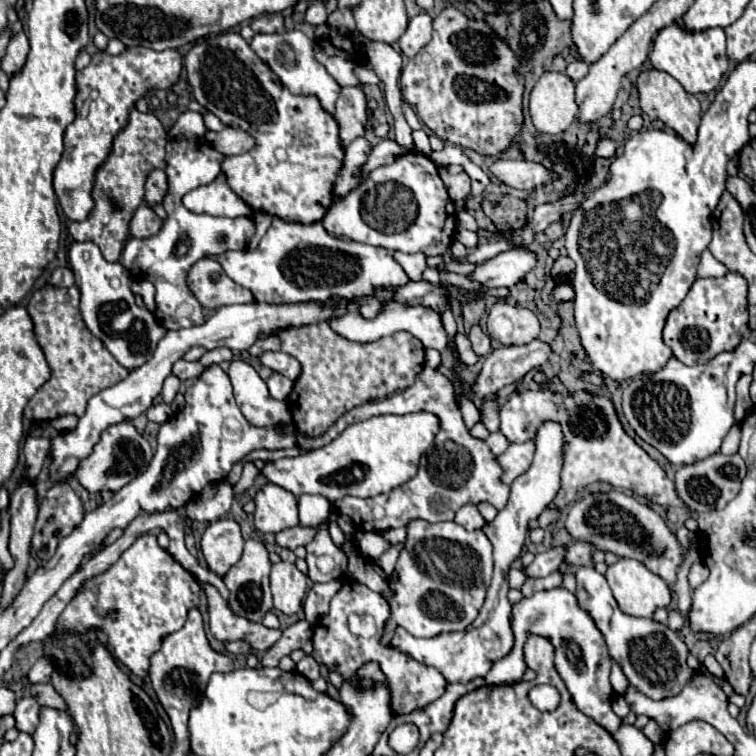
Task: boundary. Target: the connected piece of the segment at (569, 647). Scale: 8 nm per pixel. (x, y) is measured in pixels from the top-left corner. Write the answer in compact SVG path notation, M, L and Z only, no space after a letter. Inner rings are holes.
M557 587L551 591L539 591L533 597L523 597L519 603L513 605L511 627L515 633L515 647L507 657L499 659L491 667L491 671L485 677L489 685L503 685L503 683L519 681L521 679L521 649L529 633L547 637L551 645L555 647L555 669L561 675L563 683L567 685L573 703L585 715L595 719L599 725L603 725L611 733L613 729L619 729L621 719L611 709L613 687L609 683L611 659L607 653L607 645L595 621L591 621L591 617L587 617L587 613L579 609L579 603L575 601L575 595L571 591L567 591L565 587Z

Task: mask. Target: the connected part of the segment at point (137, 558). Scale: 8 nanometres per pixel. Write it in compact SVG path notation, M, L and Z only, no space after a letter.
M141 535L111 569L107 569L99 579L91 579L83 587L83 591L65 607L65 611L59 615L59 627L75 631L97 627L105 631L109 639L107 643L109 647L113 647L115 659L119 659L125 667L129 667L137 677L145 677L149 671L151 657L161 649L163 637L183 627L187 613L199 605L199 595L201 595L199 581L157 545L155 535Z

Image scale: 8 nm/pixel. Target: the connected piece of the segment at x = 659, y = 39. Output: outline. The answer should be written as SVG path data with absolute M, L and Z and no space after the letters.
M671 23L669 27L661 29L653 41L653 51L649 59L655 69L669 73L675 77L687 93L709 93L713 91L723 73L729 69L729 59L725 53L725 33L723 29L705 29L701 33L685 31L679 23Z

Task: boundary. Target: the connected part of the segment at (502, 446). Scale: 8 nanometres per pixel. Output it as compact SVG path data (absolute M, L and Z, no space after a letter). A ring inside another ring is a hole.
M499 431L491 433L491 435L485 439L485 443L489 445L489 449L491 449L495 455L501 455L501 453L509 447L507 437L503 437L503 433L499 433Z

